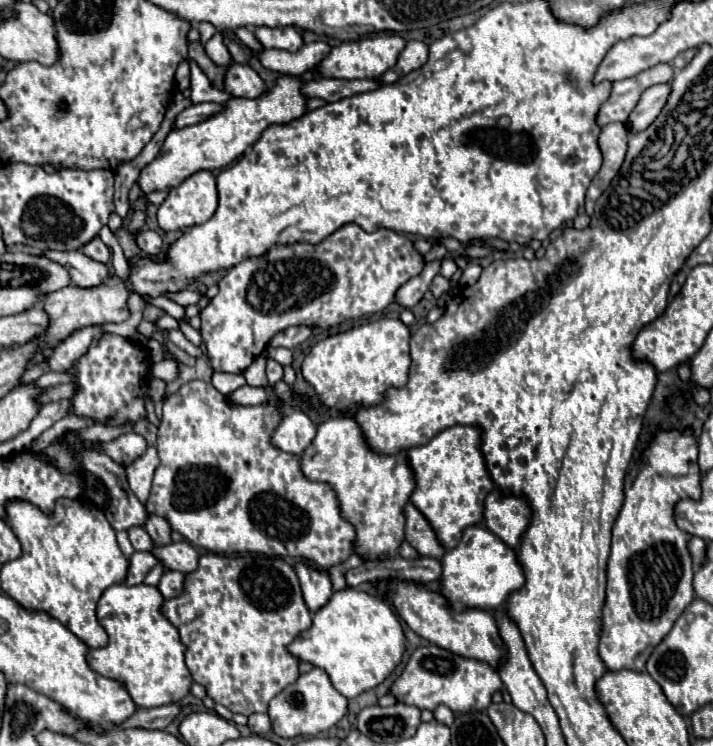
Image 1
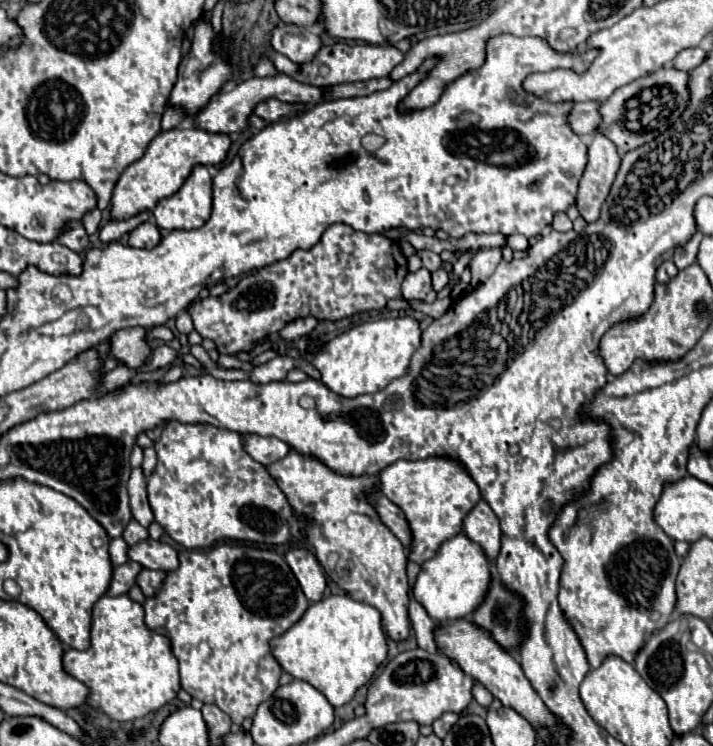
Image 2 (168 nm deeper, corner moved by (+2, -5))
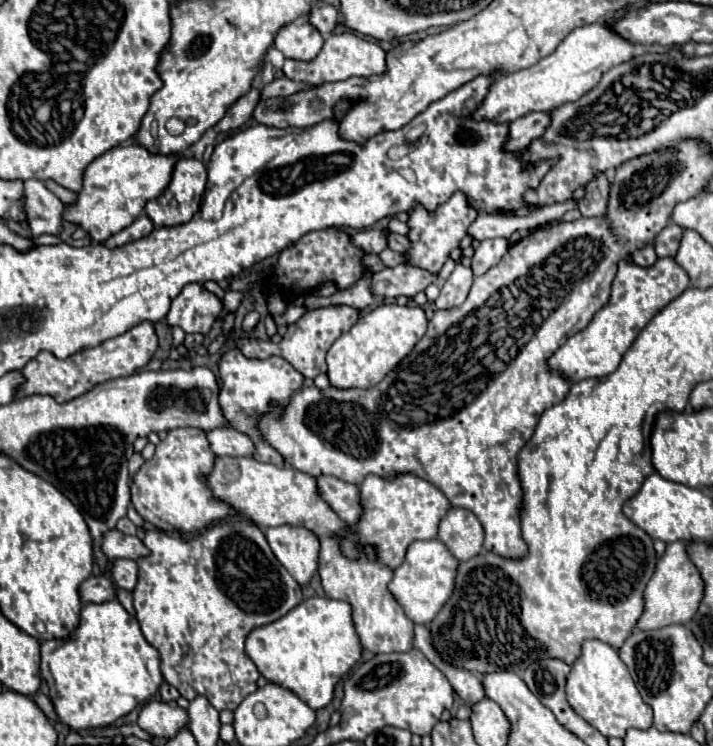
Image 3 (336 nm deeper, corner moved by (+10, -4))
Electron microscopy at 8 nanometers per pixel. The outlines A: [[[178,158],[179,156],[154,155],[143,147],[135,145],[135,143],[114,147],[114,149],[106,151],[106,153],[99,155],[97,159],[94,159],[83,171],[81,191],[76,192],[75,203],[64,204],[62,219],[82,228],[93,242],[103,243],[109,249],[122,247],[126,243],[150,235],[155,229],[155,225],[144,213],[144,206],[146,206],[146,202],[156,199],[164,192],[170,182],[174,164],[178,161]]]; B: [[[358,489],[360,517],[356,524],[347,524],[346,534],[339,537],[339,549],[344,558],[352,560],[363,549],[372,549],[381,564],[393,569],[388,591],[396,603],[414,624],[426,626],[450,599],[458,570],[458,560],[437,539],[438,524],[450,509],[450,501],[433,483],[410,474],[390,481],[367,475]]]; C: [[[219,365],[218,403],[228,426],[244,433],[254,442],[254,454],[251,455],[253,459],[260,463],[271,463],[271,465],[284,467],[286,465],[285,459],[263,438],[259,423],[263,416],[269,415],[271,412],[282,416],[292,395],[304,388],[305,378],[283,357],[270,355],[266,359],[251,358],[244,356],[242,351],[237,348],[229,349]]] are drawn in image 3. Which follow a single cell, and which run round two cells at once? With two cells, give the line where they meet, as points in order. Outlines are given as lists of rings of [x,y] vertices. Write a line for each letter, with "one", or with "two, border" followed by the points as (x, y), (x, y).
A: two, border (143, 213), (122, 228), (102, 242)
B: two, border (436, 538), (414, 540), (405, 549), (403, 558), (393, 570)
C: one

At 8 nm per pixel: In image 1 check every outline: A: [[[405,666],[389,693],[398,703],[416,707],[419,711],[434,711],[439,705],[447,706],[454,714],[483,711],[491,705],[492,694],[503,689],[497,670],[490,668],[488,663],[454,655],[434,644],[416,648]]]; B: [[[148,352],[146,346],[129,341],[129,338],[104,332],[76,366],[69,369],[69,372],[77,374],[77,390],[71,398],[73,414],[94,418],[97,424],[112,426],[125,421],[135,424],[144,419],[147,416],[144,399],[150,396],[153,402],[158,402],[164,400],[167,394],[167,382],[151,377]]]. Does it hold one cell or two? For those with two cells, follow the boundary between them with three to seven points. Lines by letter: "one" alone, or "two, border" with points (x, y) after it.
A: one
B: one

